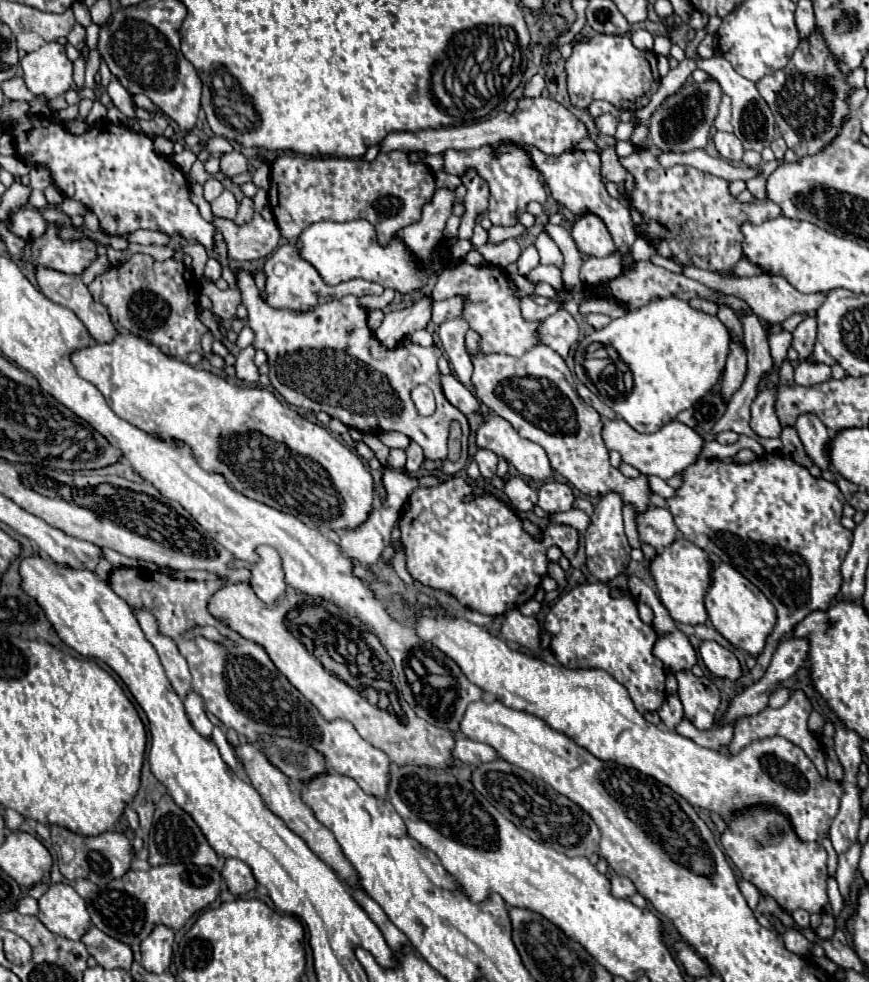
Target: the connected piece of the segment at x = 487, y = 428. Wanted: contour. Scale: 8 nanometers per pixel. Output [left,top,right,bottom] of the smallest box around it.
[476,413,552,481]

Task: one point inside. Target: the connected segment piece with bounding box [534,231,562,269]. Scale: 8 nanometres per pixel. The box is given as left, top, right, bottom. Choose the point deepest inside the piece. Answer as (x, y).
(549, 253)

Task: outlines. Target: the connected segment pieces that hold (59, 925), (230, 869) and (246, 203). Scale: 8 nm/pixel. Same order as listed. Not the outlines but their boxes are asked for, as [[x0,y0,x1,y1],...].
[[38,883,90,939],[220,859,256,895],[234,197,254,225]]

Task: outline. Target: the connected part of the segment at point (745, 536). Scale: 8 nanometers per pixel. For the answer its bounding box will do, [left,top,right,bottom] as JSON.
[666,453,852,685]

